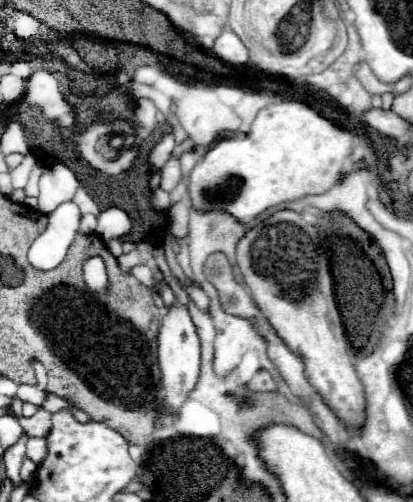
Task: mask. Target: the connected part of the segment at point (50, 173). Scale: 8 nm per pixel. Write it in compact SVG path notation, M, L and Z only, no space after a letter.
M61 162L47 168L39 180L39 212L49 214L59 204L73 200L79 188L77 176Z

